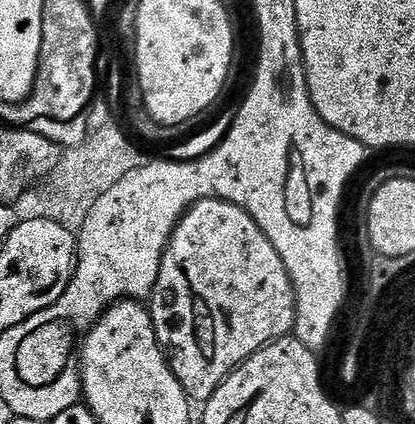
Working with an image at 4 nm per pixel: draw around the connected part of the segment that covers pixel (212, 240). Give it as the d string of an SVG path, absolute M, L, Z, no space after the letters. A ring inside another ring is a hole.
M208 199L192 205L182 220L179 221L179 225L175 229L170 243L167 244L167 250L163 252L161 267L157 275L157 283L155 288L152 289L149 298L149 312L151 315L151 326L155 329L159 346L163 349L167 363L170 365L177 383L181 385L185 395L192 402L206 403L217 391L217 387L221 387L221 383L225 378L232 371L239 368L243 362L248 361L258 349L264 349L271 342L279 340L280 337L288 336L294 330L295 289L291 285L291 279L287 274L283 261L277 255L273 245L269 243L266 235L255 226L255 220L244 212L239 205L233 205L226 199Z

